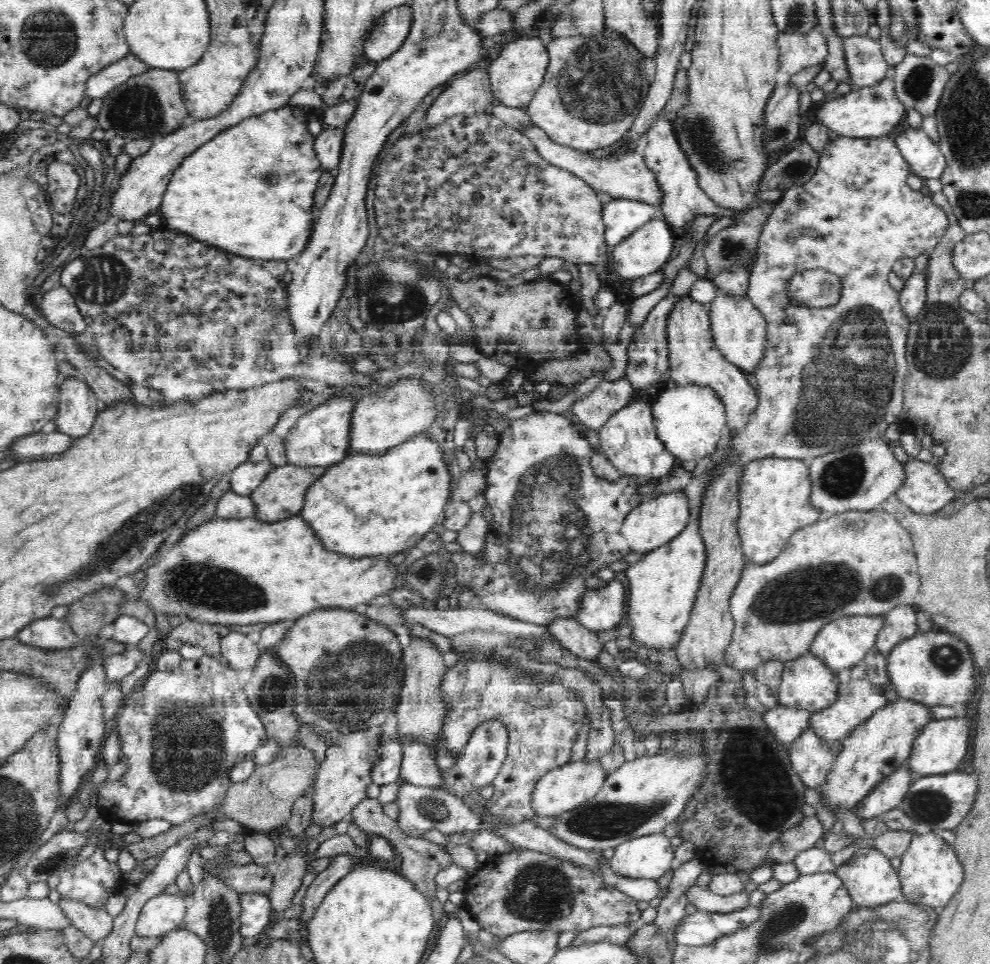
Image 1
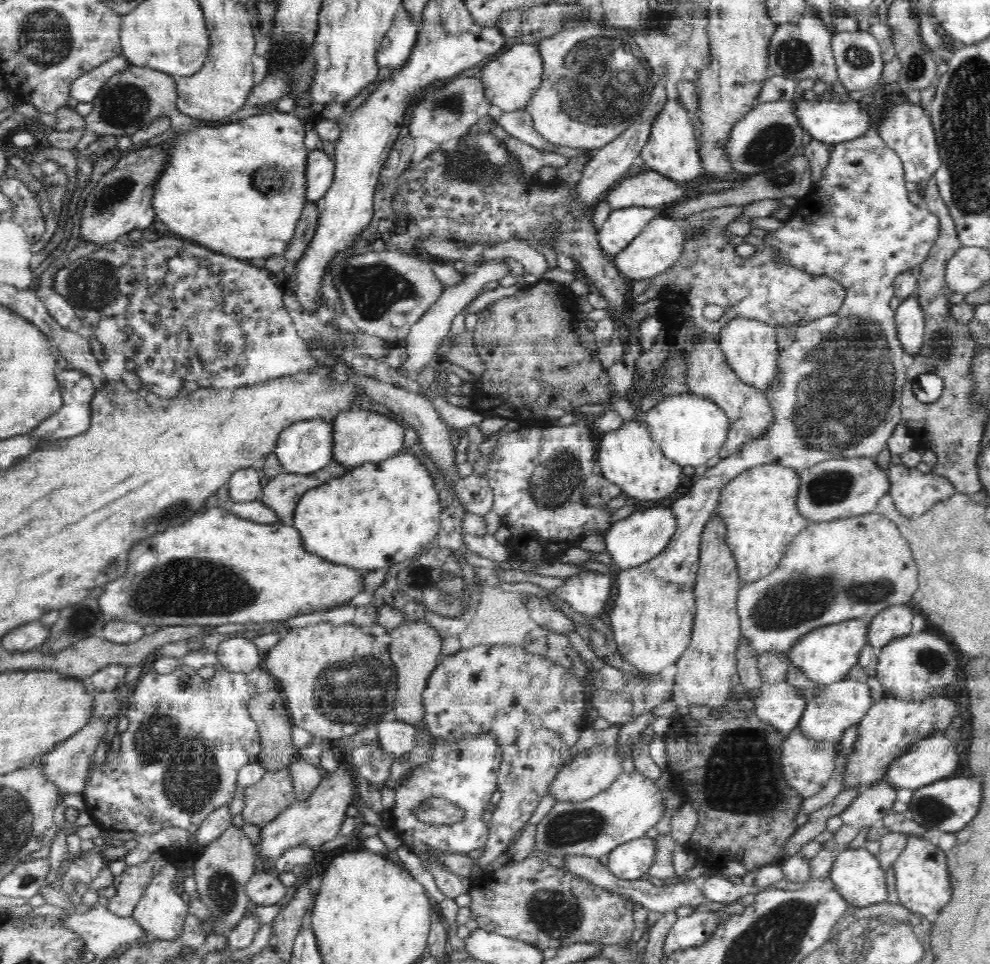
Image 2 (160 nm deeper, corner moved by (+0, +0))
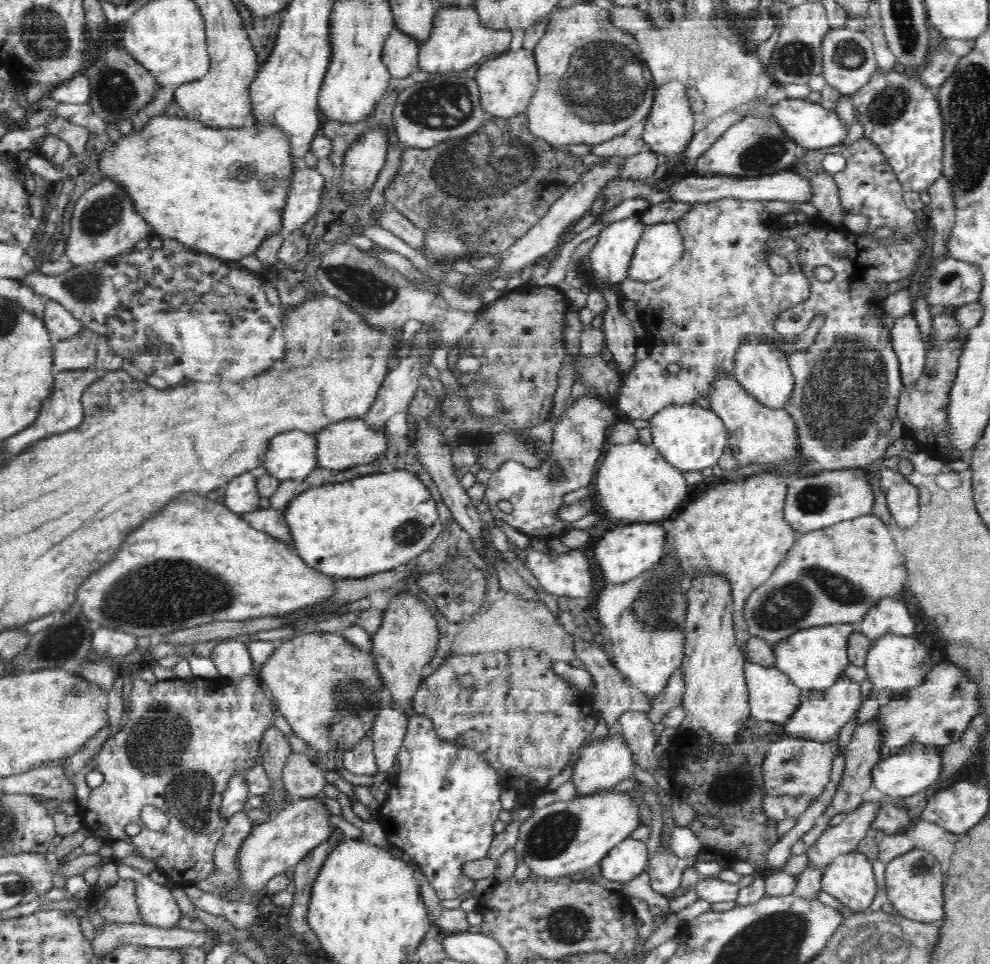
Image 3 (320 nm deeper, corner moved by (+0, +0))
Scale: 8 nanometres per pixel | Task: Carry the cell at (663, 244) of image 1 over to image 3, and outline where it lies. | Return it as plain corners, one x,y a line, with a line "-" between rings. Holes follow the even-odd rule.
677,221
647,225
627,269
627,278
648,282
665,276
683,256
683,240

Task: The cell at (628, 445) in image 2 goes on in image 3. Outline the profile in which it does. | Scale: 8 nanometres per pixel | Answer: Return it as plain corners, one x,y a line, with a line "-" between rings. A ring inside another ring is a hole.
638,439
624,444
611,444
595,475
595,493
598,512
624,523
638,520
664,521
684,500
687,480
679,468
672,466
658,449
651,444
642,444

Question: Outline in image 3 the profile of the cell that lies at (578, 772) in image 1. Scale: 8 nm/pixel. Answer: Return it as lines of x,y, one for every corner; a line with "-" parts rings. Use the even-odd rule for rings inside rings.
602,737
594,742
587,742
578,751
576,759
569,780
574,782
577,796
592,795
604,789
610,789
618,782
633,776
635,762
632,760
631,751
627,744
619,738

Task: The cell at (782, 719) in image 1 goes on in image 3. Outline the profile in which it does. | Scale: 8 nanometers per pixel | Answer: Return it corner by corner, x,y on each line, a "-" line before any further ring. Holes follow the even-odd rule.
745,664
750,714
764,723
786,724
802,700
802,692
778,668

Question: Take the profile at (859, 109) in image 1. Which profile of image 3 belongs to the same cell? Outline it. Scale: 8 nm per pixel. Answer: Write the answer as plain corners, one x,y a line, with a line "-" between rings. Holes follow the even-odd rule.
784,99
771,108
774,116
780,119
780,125
784,125
786,131
792,135
792,139
808,150
819,150
825,147
842,144
848,137
848,122
835,110
824,108
821,103
808,101
807,99

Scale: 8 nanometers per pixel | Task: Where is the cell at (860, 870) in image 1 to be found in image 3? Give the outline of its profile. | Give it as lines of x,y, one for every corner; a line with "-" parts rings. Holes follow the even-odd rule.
858,850
836,856
825,868
821,889
852,911
868,909
877,893
872,863

